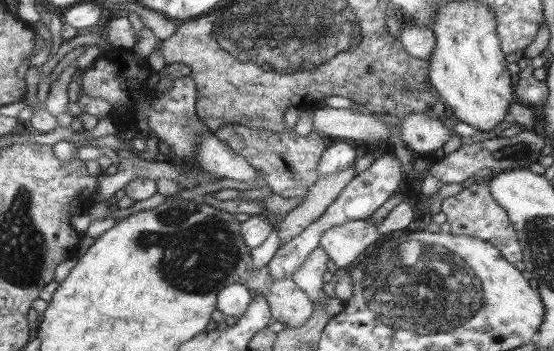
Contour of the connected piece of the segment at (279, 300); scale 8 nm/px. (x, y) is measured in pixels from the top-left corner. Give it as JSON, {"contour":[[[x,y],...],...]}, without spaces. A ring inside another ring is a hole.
{"contour":[[[267,266],[258,270],[248,270],[246,287],[262,295],[272,312],[273,321],[279,321],[284,328],[296,328],[304,324],[314,311],[314,303],[292,277],[282,276],[272,280]]]}

